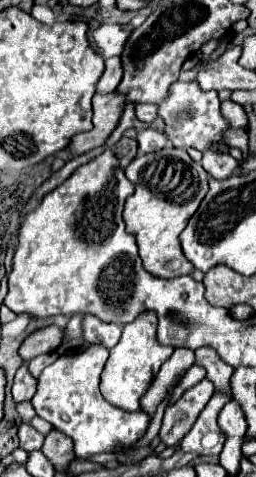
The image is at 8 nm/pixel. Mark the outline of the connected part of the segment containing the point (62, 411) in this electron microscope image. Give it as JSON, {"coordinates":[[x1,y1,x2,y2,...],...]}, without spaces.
{"coordinates":[[89,346,87,350,59,356,41,372,37,392,31,398,37,416,47,420,49,424,53,424,53,428,61,430,73,440,77,458,109,452,117,444,135,444,149,428,149,416,119,410,101,396,99,376,103,372,107,356,109,350,101,346]]}

